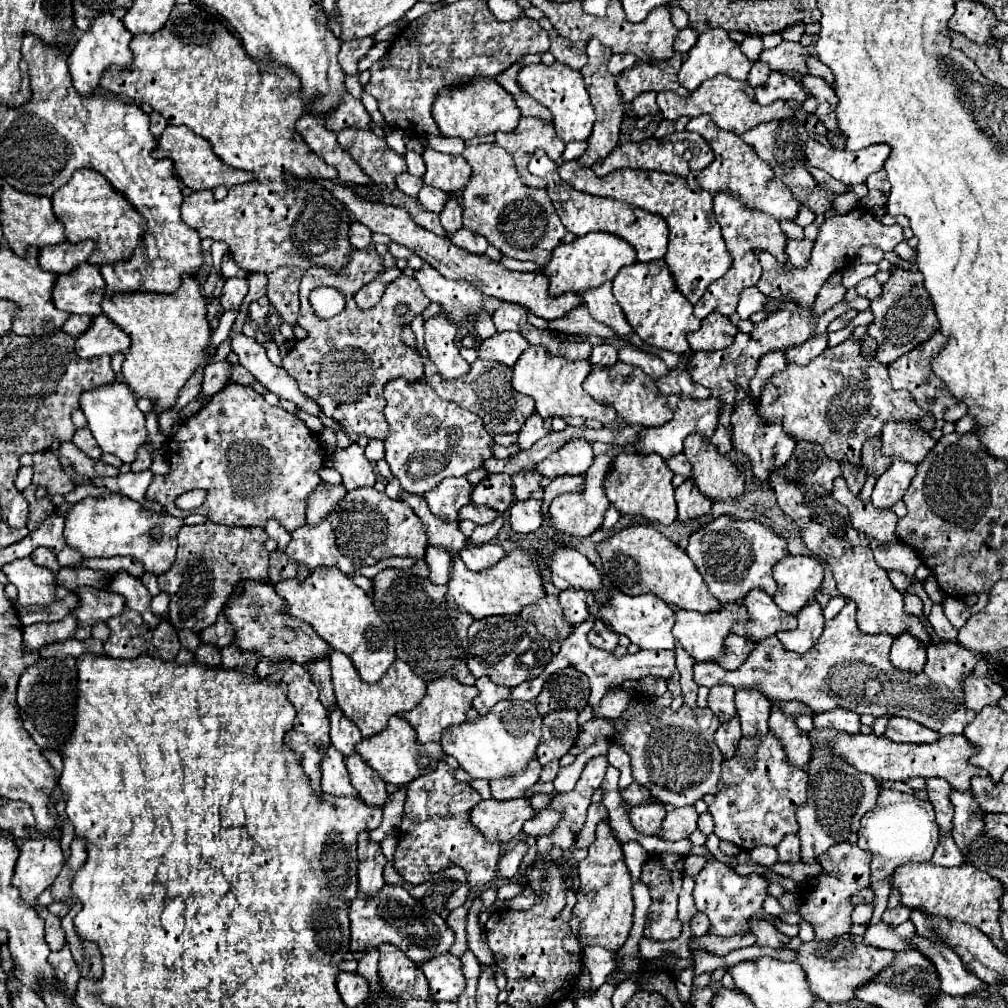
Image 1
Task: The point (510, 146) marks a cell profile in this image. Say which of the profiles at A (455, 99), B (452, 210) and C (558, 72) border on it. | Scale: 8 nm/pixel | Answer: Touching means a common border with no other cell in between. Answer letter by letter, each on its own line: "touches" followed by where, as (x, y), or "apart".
A: touches (509, 131)
B: apart
C: touches (557, 134)

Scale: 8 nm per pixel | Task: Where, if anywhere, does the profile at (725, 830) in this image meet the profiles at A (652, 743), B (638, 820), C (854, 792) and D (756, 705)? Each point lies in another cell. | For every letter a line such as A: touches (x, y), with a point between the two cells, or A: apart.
A: touches (717, 782)
B: apart
C: touches (805, 802)
D: touches (755, 736)

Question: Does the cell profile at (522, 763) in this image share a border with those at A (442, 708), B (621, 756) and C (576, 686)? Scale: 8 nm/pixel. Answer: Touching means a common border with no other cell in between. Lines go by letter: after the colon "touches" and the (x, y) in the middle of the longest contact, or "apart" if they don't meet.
A: touches (451, 728)
B: apart
C: touches (537, 710)

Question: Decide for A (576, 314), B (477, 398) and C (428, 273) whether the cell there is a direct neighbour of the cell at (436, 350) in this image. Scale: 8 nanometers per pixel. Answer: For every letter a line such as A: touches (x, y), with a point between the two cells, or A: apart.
A: apart
B: touches (442, 377)
C: touches (449, 320)

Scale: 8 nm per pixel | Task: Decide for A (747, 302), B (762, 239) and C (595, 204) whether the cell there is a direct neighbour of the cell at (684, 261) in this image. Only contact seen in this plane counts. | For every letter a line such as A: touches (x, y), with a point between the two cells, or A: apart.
A: apart
B: touches (725, 247)
C: touches (620, 201)

